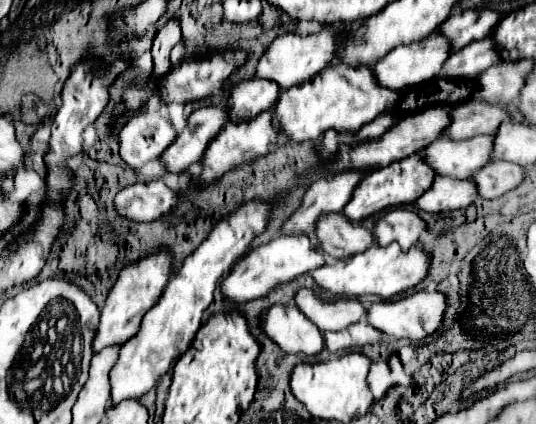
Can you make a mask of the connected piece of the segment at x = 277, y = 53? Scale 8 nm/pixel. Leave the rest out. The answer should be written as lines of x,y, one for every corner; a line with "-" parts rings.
326,27
320,29
318,33
312,33
306,37
296,35
296,33
278,35
268,45
268,49
264,49
262,57
258,59
256,77
274,81
274,83
278,83
280,89
288,89
298,83
306,83
308,79
312,79
316,75
316,71
322,71
324,67
328,67
336,61
336,37
338,37
338,29
330,31

